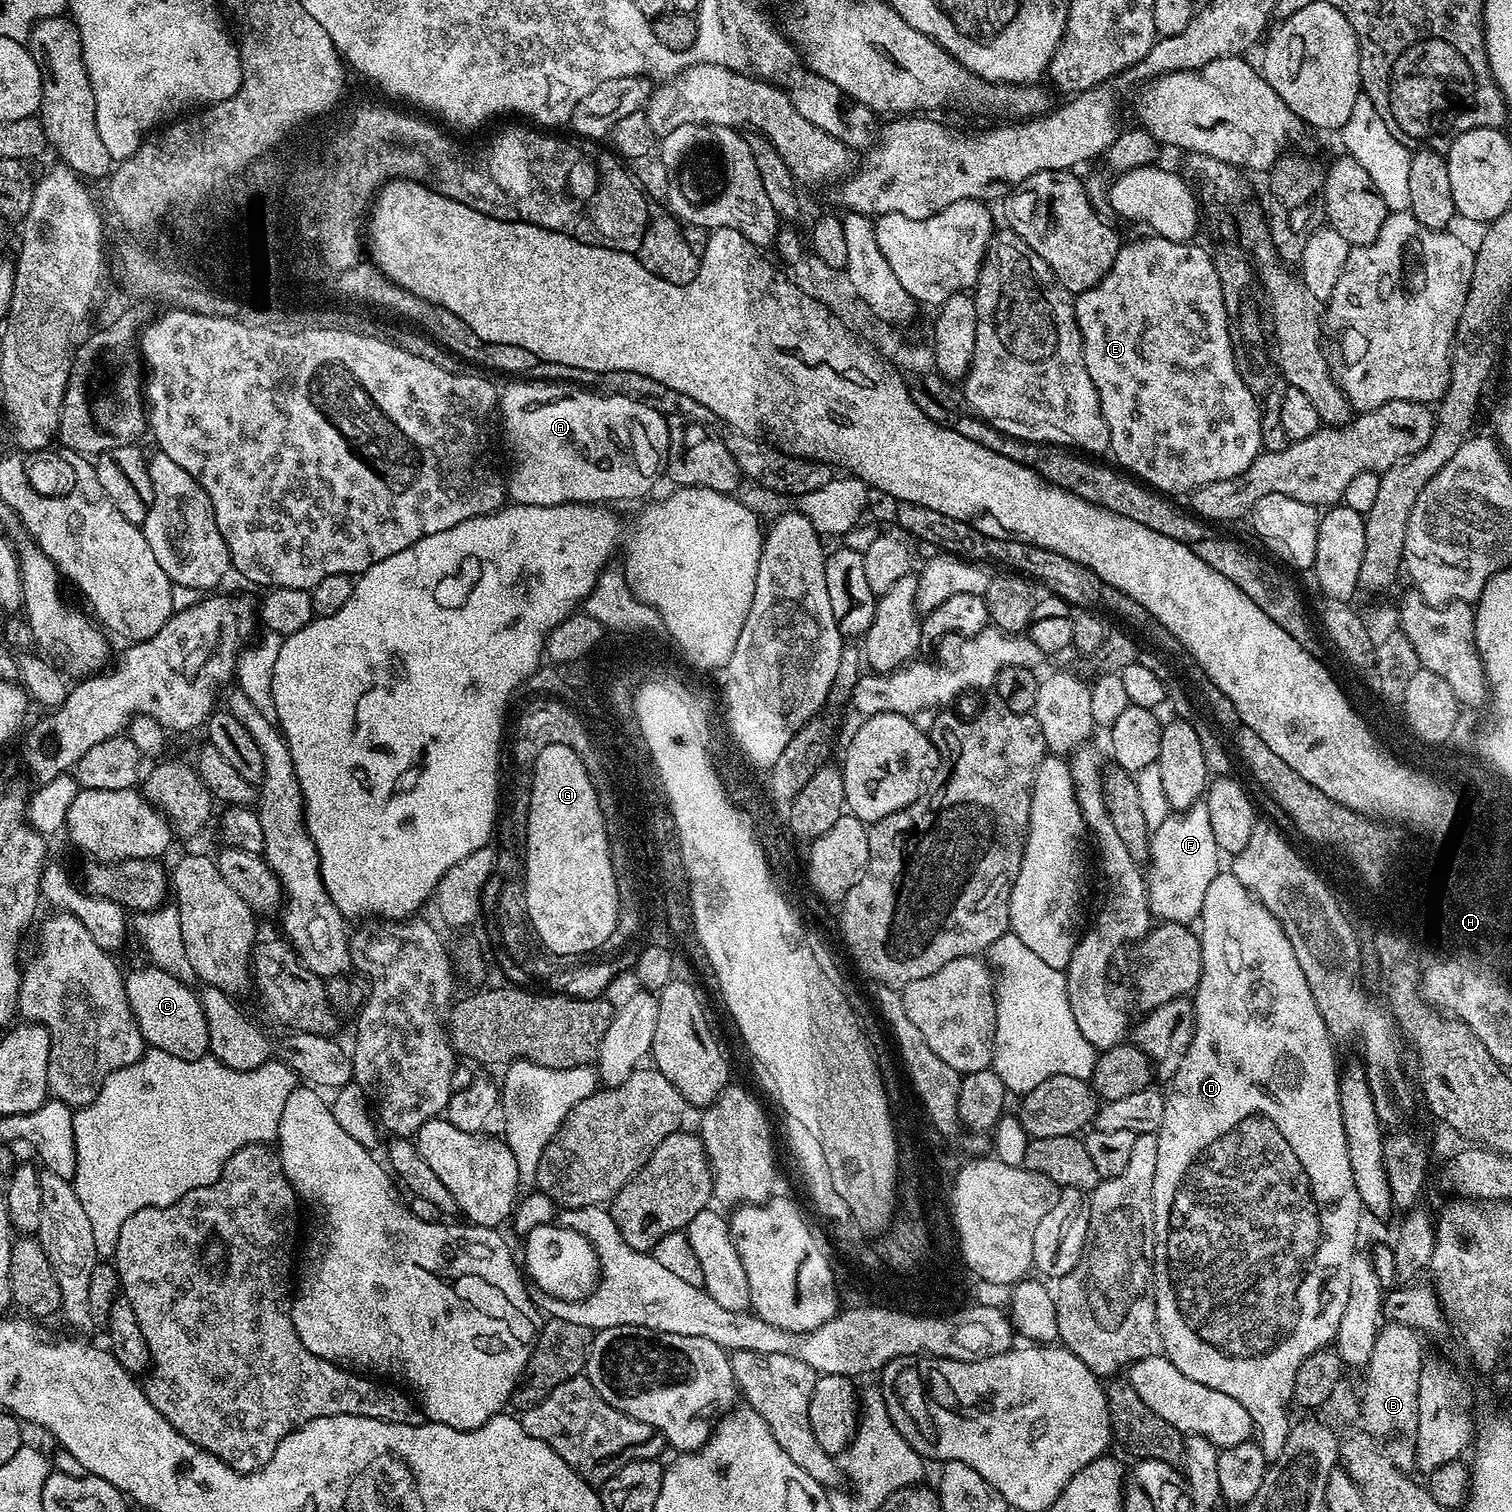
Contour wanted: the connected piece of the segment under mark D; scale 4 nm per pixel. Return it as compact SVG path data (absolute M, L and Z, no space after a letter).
M1230 870L1220 871L1214 878L1214 882L1210 882L1210 890L1206 892L1206 902L1200 911L1198 935L1200 937L1200 949L1202 950L1202 975L1200 975L1200 985L1197 986L1194 993L1196 1029L1194 1030L1194 1038L1182 1058L1182 1066L1176 1071L1174 1077L1176 1092L1167 1093L1165 1116L1162 1118L1159 1131L1156 1132L1158 1138L1158 1166L1154 1170L1154 1234L1152 1235L1150 1259L1152 1261L1152 1287L1156 1290L1158 1326L1164 1339L1163 1355L1167 1356L1170 1362L1174 1362L1174 1366L1178 1366L1178 1370L1182 1370L1182 1374L1186 1374L1186 1378L1194 1378L1194 1382L1202 1382L1202 1386L1211 1386L1214 1390L1222 1390L1222 1394L1230 1394L1230 1398L1242 1402L1242 1406L1246 1406L1246 1410L1251 1412L1252 1416L1274 1414L1282 1420L1286 1414L1284 1404L1289 1403L1291 1405L1294 1400L1292 1391L1294 1390L1294 1378L1298 1374L1298 1366L1302 1366L1302 1362L1306 1358L1310 1358L1310 1354L1314 1354L1318 1347L1318 1334L1312 1329L1312 1320L1316 1320L1316 1324L1324 1324L1324 1328L1328 1328L1328 1324L1332 1324L1332 1320L1328 1320L1328 1316L1324 1316L1324 1312L1346 1310L1346 1298L1350 1298L1350 1266L1352 1265L1352 1257L1357 1255L1358 1252L1356 1235L1360 1232L1362 1205L1358 1198L1358 1186L1354 1186L1354 1170L1350 1168L1346 1130L1342 1124L1341 1073L1338 1068L1336 1072L1336 1052L1332 1049L1334 1047L1332 1035L1328 1033L1328 1027L1320 1013L1318 1002L1308 985L1306 974L1302 972L1302 966L1298 964L1298 958L1294 954L1294 946L1290 946L1290 938L1284 932L1284 927L1277 922L1276 915L1266 908L1263 902L1257 900L1252 895L1252 891L1244 886Z

